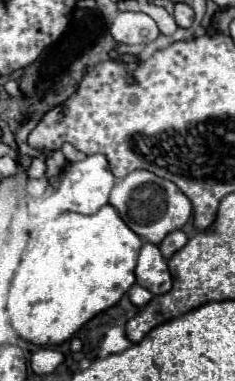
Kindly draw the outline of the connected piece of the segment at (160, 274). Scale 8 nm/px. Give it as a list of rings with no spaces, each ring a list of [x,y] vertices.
[[[151,242],[143,244],[135,266],[135,278],[137,278],[137,284],[147,288],[151,294],[165,294],[171,290],[173,278],[167,270],[165,258],[161,256],[155,244]]]

